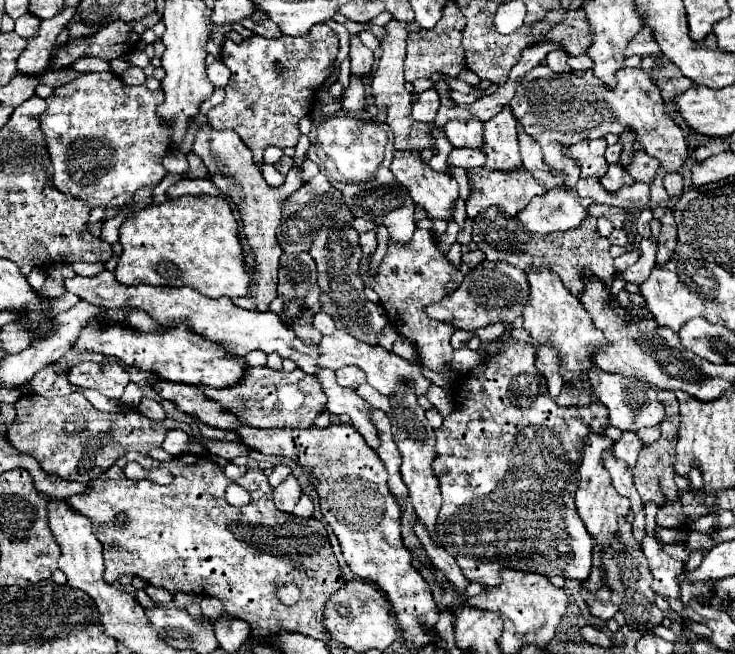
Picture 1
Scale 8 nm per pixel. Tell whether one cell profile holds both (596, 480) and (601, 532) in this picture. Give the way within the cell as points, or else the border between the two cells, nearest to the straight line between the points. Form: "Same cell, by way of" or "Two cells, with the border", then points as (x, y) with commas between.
Same cell, by way of (602, 491), (604, 520), (604, 531)

